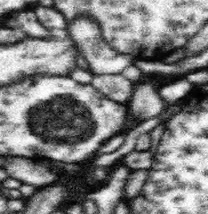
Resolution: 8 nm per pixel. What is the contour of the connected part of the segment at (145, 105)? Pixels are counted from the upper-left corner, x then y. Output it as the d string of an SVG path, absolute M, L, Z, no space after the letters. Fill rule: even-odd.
M152 75L136 84L134 93L126 108L130 116L136 119L136 124L147 119L152 119L160 114L164 105L157 92L160 84L160 76Z

